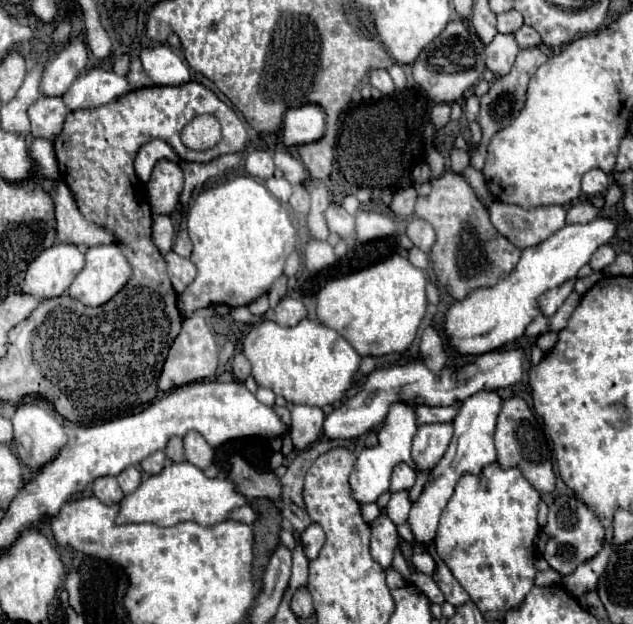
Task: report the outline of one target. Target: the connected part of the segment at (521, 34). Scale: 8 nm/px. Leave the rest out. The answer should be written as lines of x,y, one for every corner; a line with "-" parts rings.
521,26
521,30
515,32
517,44
519,48
529,48
529,46
539,46
541,44
541,36
537,34
537,30
533,30
531,26

